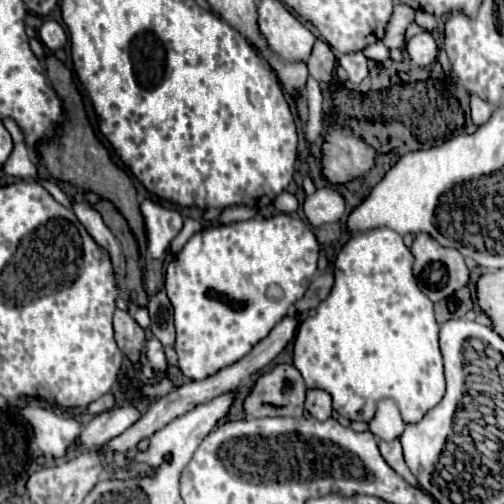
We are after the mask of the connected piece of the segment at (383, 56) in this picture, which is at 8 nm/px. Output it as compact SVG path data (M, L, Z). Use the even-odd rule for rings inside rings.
M378 41L378 43L370 45L370 47L366 47L366 49L364 49L364 55L366 55L368 59L372 59L372 61L384 63L384 61L388 59L388 49L386 49L386 45L384 45L382 41Z

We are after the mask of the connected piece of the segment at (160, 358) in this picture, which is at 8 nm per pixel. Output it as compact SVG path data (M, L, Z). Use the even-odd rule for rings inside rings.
M148 339L146 341L146 357L150 361L150 365L160 371L160 373L166 373L166 367L168 367L168 361L164 357L164 347L162 343L158 343L158 339Z

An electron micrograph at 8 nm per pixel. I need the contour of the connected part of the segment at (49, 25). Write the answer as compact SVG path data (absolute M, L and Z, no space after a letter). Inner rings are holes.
M48 19L48 21L42 23L42 27L40 27L40 39L42 39L42 43L50 51L56 51L56 49L60 49L60 47L66 45L66 33L64 33L64 29L56 21L52 21L52 19Z

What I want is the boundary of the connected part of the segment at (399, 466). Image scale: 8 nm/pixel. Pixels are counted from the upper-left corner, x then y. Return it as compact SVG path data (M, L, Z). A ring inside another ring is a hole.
M398 439L394 441L378 441L378 447L380 447L380 453L382 457L386 459L386 463L390 463L390 467L394 467L394 471L398 471L398 475L402 475L402 479L406 479L410 485L418 485L416 477L410 473L406 461L404 461L404 455L402 455L402 445Z

